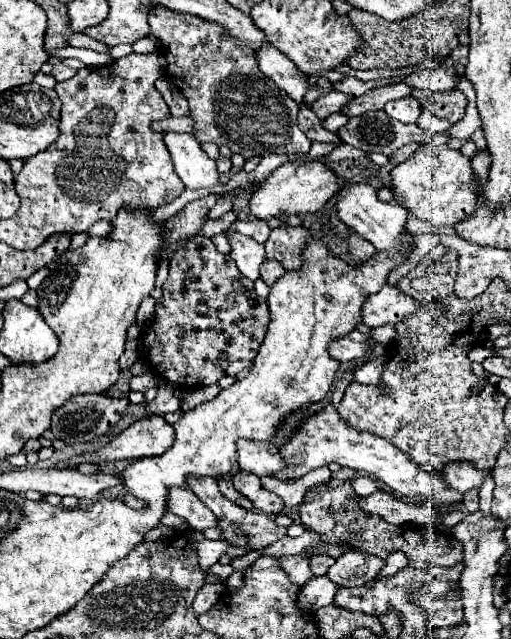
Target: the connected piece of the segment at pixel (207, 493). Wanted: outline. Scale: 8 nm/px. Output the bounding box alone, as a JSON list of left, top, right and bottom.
[190,477,286,549]

